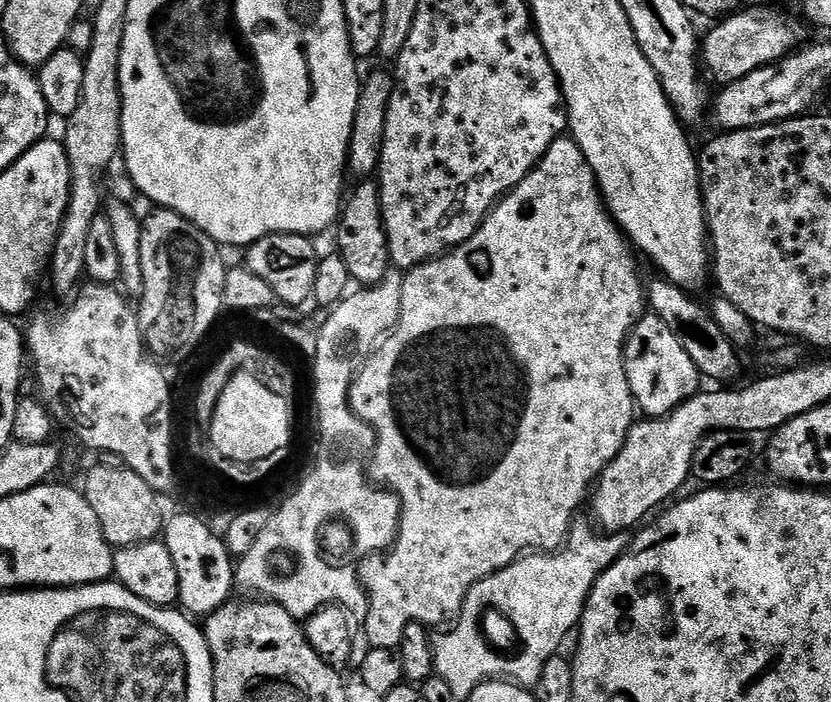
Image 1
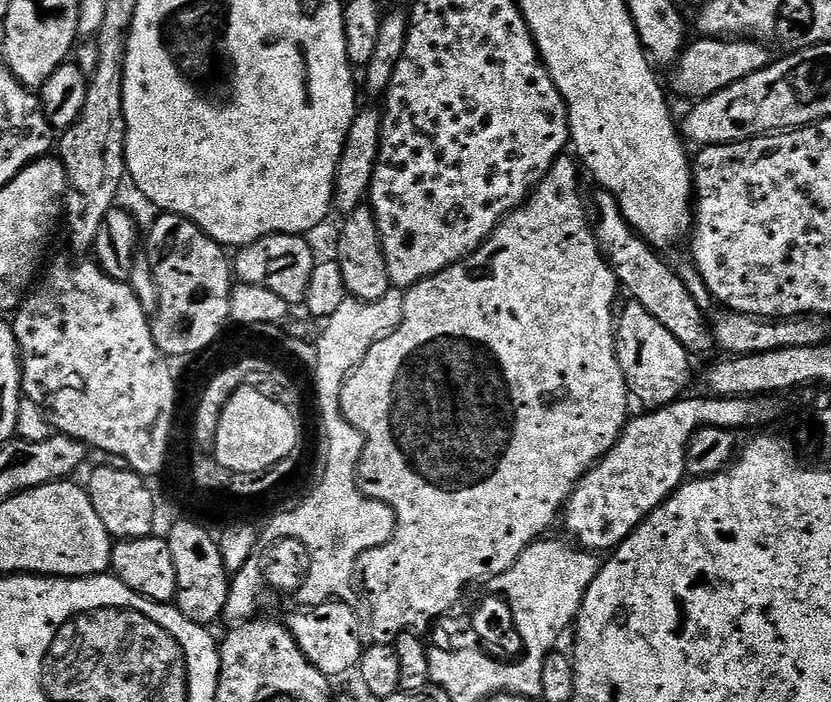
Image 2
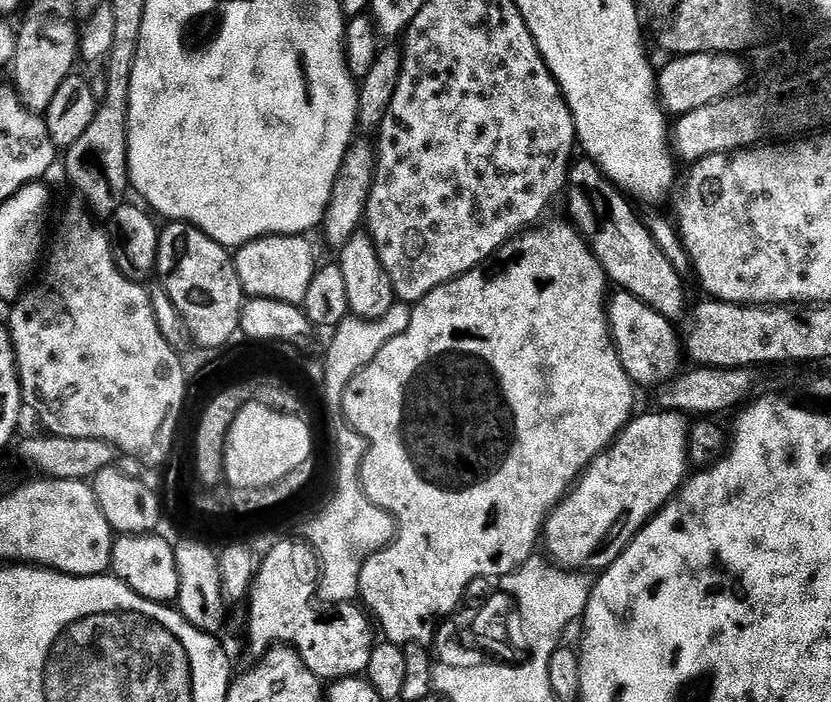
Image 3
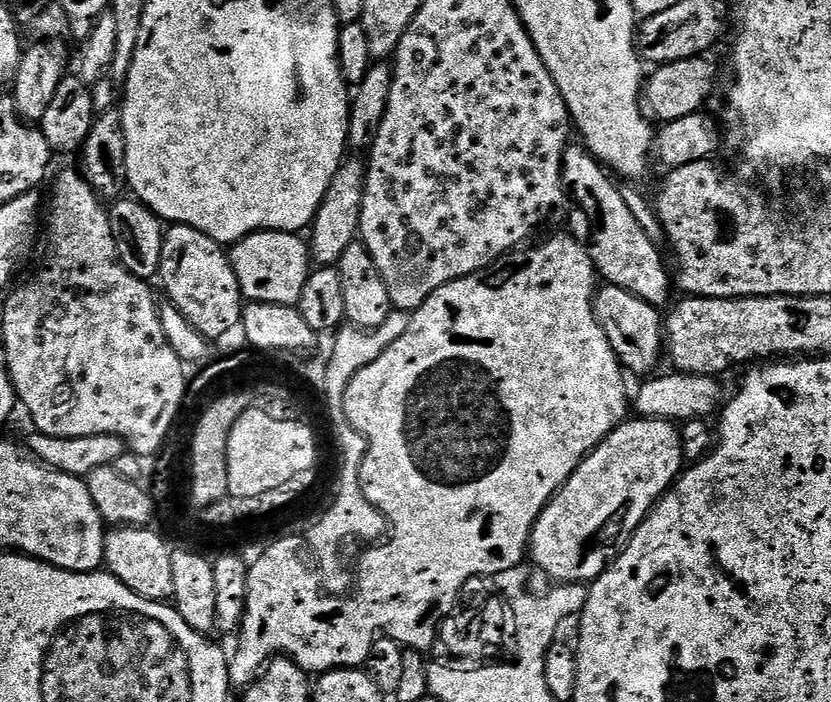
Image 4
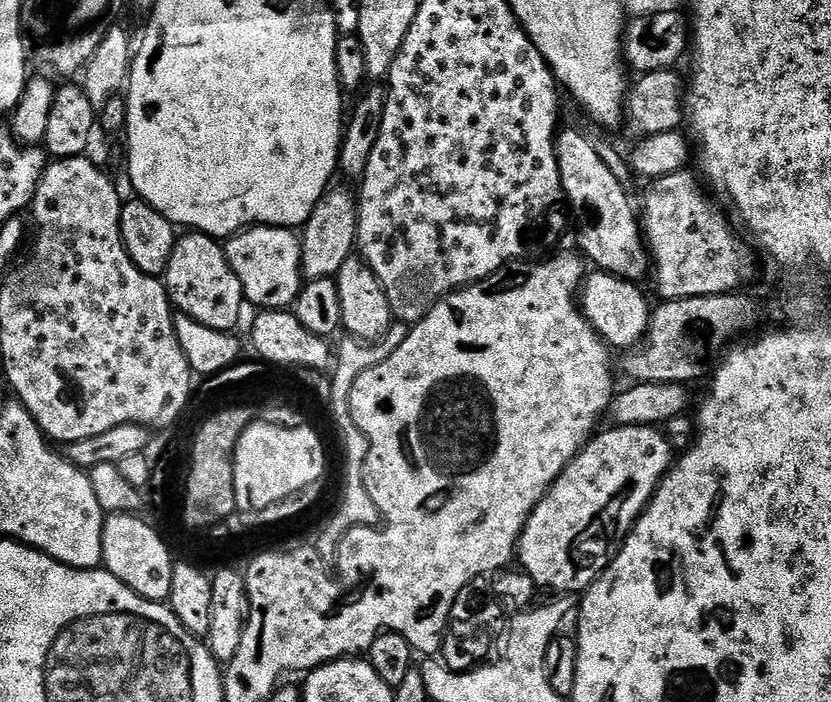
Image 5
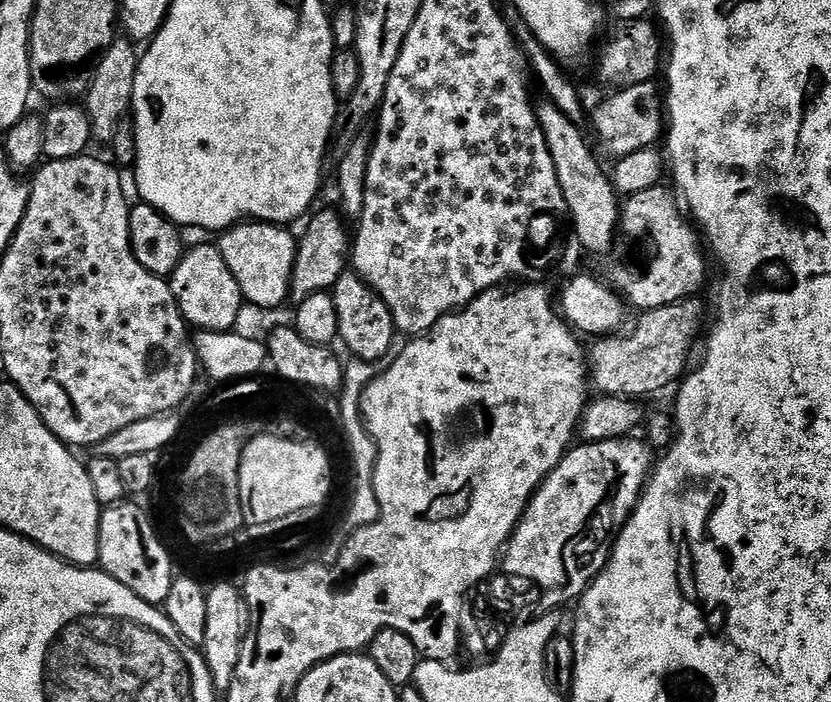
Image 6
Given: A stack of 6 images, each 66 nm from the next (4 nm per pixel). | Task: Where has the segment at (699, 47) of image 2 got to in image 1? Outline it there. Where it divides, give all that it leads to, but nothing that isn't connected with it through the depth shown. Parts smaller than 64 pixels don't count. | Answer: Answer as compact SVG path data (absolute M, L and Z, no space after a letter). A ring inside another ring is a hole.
M748 8L739 12L713 23L716 25L702 36L703 71L707 75L709 72L720 86L738 82L738 78L746 78L746 74L754 70L786 59L802 44L800 35L805 25L799 19L791 20L786 13L775 12L772 8Z

